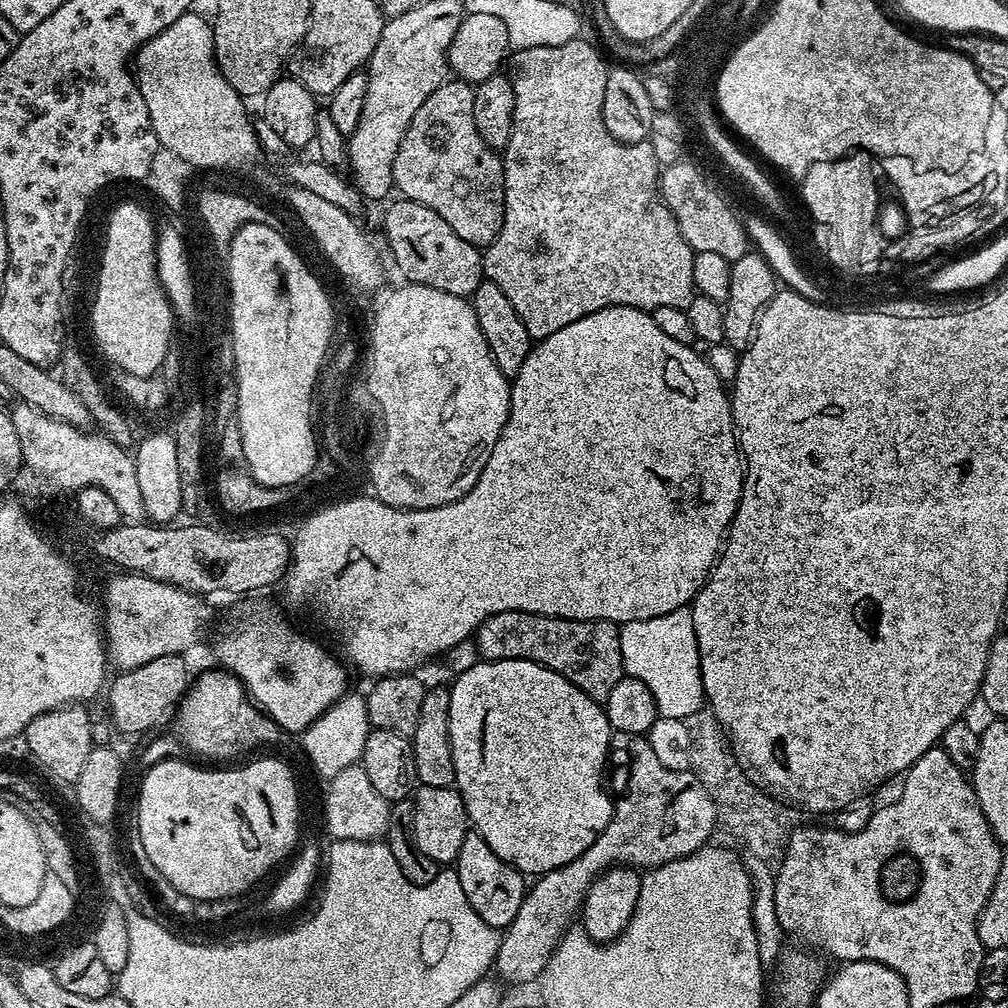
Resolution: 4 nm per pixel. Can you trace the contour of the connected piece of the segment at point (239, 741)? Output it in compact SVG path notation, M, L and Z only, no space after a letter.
M231 671L204 672L191 681L190 687L180 699L180 707L174 717L174 728L180 731L184 744L200 756L209 756L212 760L228 762L231 756L240 756L243 752L252 752L263 744L272 744L282 729L272 721L250 699L245 687L232 675Z

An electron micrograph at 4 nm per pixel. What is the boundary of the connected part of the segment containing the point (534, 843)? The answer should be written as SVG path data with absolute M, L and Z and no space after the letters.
M481 659L479 663L470 665L450 684L450 746L456 771L454 787L466 806L471 827L486 842L486 846L490 846L490 850L494 850L494 854L498 854L502 862L523 872L525 877L539 878L574 862L574 858L594 846L602 830L606 830L612 817L614 800L604 793L604 763L608 760L608 743L611 742L612 736L614 737L614 729L601 701L591 700L585 692L578 690L578 686L574 686L554 670L529 660Z

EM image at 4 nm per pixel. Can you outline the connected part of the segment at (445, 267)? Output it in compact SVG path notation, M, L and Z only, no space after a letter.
M397 198L384 212L384 236L405 281L434 286L434 290L446 290L446 294L471 298L474 290L478 290L486 278L481 249L466 242L466 238L458 238L458 234L450 230L450 225L438 218L434 210L430 210L430 206Z

